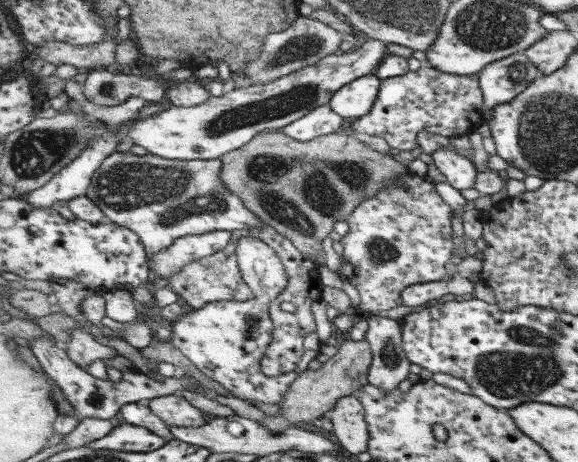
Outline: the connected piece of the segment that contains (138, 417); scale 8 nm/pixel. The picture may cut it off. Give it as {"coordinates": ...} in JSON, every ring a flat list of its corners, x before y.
{"coordinates":[[146,402,130,403,121,408,118,416,118,423,130,423,133,425,143,426,152,430,165,438,172,441,175,434,172,429,151,409]]}

